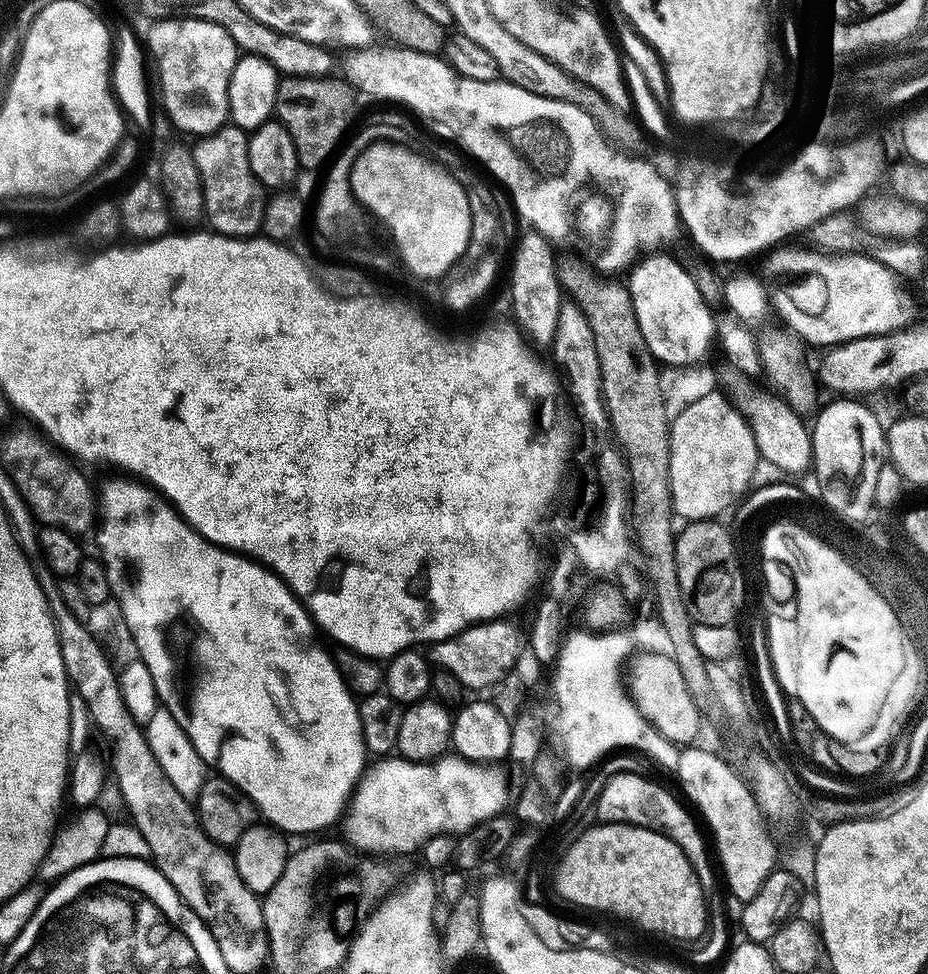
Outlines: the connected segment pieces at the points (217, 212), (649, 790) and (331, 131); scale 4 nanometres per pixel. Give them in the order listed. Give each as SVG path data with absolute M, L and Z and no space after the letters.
M225 126L209 136L199 137L191 145L192 157L198 166L204 187L204 216L207 227L222 236L252 238L264 227L266 189L250 170L249 133L243 128Z
M617 770L612 776L607 777L601 786L601 792L596 796L594 801L595 819L606 824L633 824L639 828L649 828L655 832L661 832L663 836L669 836L691 862L692 869L695 870L698 882L704 891L704 899L708 902L709 913L716 914L720 908L720 900L716 897L718 876L717 873L716 876L712 873L712 864L708 861L710 848L709 845L708 848L704 845L705 833L702 831L697 817L686 807L685 801L675 791L673 792L668 788L663 788L658 781L651 780L648 776Z
M332 74L289 76L281 79L278 86L274 116L290 134L301 169L320 167L323 169L341 147L345 139L344 131L352 120L358 93L347 80L343 78L335 80L334 77Z

